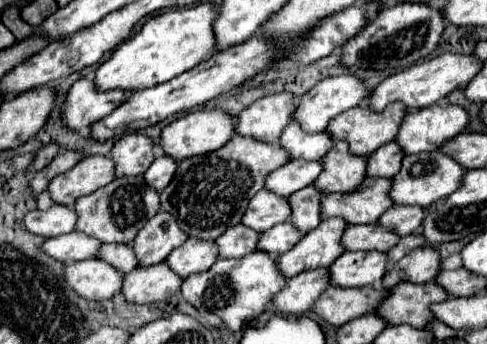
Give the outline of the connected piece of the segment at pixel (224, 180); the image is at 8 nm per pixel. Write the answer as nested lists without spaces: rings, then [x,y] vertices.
[[[234,135],[222,149],[180,161],[170,185],[162,191],[162,209],[174,215],[190,237],[216,239],[228,227],[238,225],[248,209],[248,201],[264,187],[268,173],[290,161],[286,149],[276,143],[262,143],[252,137]]]

